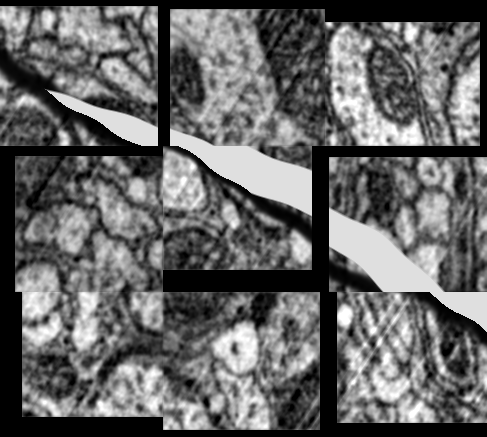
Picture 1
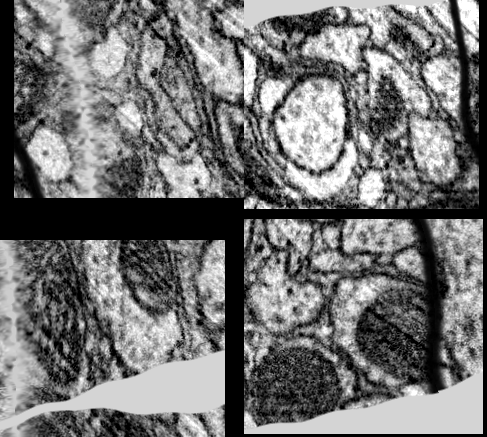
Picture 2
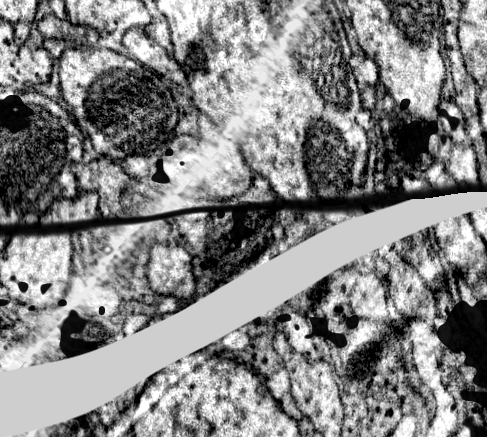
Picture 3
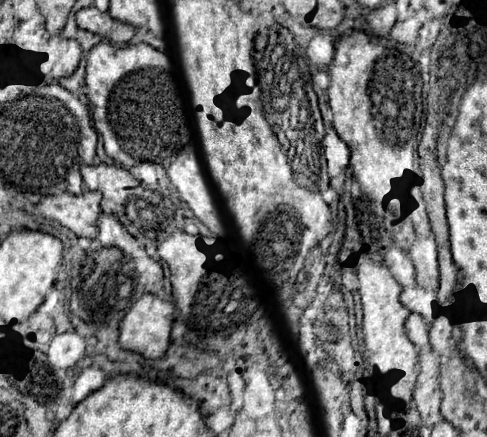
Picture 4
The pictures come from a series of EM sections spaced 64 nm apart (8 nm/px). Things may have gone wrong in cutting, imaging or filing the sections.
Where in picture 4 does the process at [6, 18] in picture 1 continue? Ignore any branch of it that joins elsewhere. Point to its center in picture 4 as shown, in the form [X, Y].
[55, 0]

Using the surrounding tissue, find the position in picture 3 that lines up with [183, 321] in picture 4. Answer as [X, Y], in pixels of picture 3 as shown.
[202, 264]

